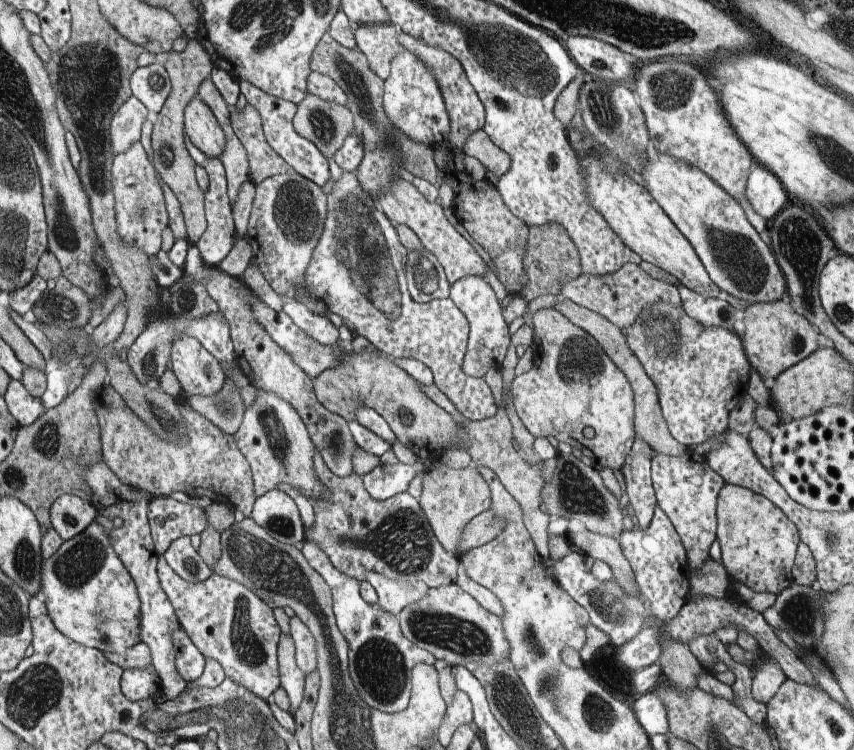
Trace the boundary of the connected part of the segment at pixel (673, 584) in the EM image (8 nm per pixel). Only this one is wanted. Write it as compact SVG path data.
M659 507L654 510L650 524L646 528L634 525L631 530L624 529L617 539L621 544L626 560L631 564L635 584L639 593L637 595L626 594L617 580L612 577L610 580L598 580L591 570L586 567L586 555L578 549L572 549L565 557L558 562L553 562L557 583L589 614L590 622L609 636L607 654L615 655L615 661L619 661L616 648L632 640L642 629L647 628L647 619L651 616L658 623L672 620L689 600L691 570L687 564L687 556L683 547L680 535L676 532L674 525L670 522L666 513Z

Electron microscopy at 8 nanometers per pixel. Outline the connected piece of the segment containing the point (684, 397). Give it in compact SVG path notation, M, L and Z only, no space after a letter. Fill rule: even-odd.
M668 303L651 305L631 328L633 330L630 334L628 330L626 337L630 350L654 382L663 417L672 436L690 449L710 436L726 432L730 411L736 408L740 395L745 391L752 369L741 338L722 327L702 326L690 318L682 307L679 309Z

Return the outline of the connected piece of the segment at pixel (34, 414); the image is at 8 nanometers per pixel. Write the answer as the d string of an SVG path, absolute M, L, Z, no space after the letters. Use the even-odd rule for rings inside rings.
M11 379L5 392L5 403L20 427L30 426L46 412L41 398L31 395L22 382Z

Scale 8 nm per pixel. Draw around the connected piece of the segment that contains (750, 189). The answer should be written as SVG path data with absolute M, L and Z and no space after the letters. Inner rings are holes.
M755 163L750 171L746 196L755 212L770 222L775 214L792 200L791 196L771 170Z

